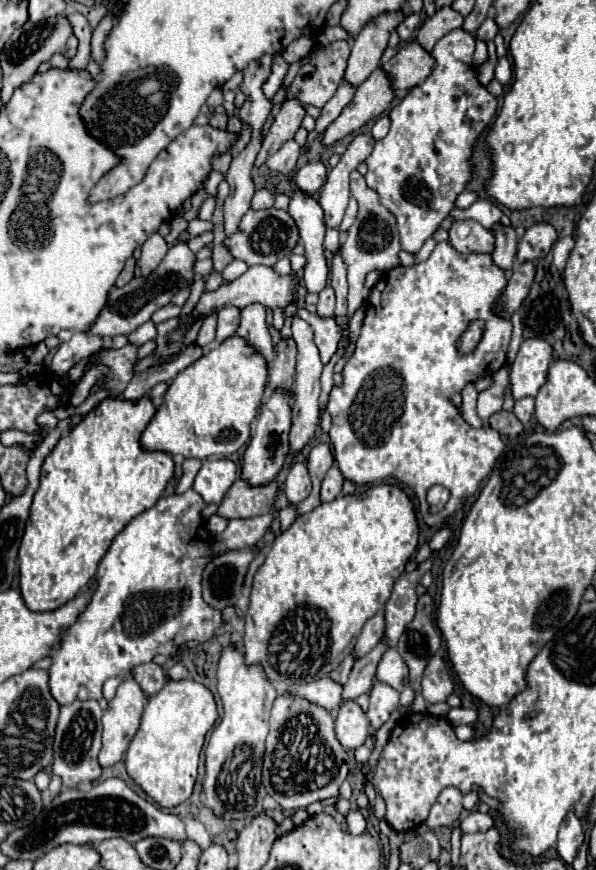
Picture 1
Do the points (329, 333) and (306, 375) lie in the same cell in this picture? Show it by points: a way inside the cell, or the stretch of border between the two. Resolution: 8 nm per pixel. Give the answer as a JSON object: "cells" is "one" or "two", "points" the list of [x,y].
{"cells":"two","points":[[297,312],[313,329],[314,341],[320,354],[321,362],[324,365]]}

